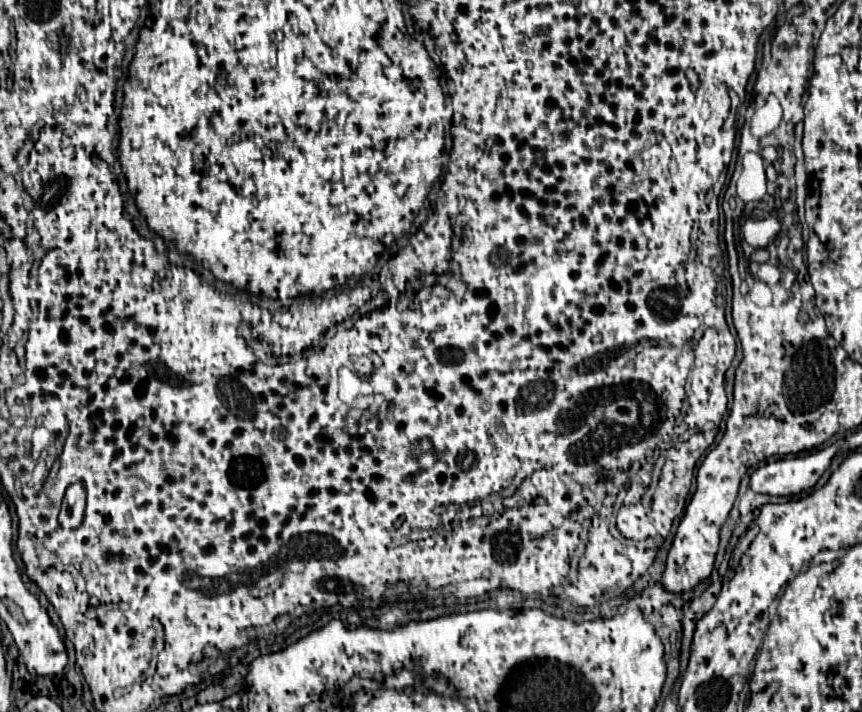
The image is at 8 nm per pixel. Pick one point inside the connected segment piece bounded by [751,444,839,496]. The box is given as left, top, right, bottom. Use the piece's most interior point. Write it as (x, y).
(786, 476)

